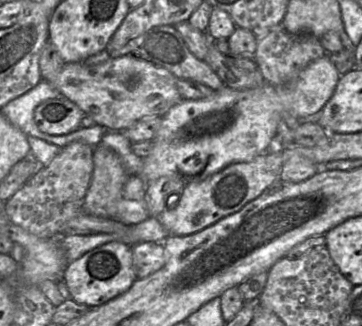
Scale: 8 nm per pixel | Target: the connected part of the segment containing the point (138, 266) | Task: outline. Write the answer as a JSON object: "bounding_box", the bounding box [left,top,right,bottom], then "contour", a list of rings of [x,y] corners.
{"bounding_box":[132,242,167,279],"contour":[[[140,242],[132,246],[132,254],[138,279],[157,272],[167,262],[167,253],[161,242]]]}

